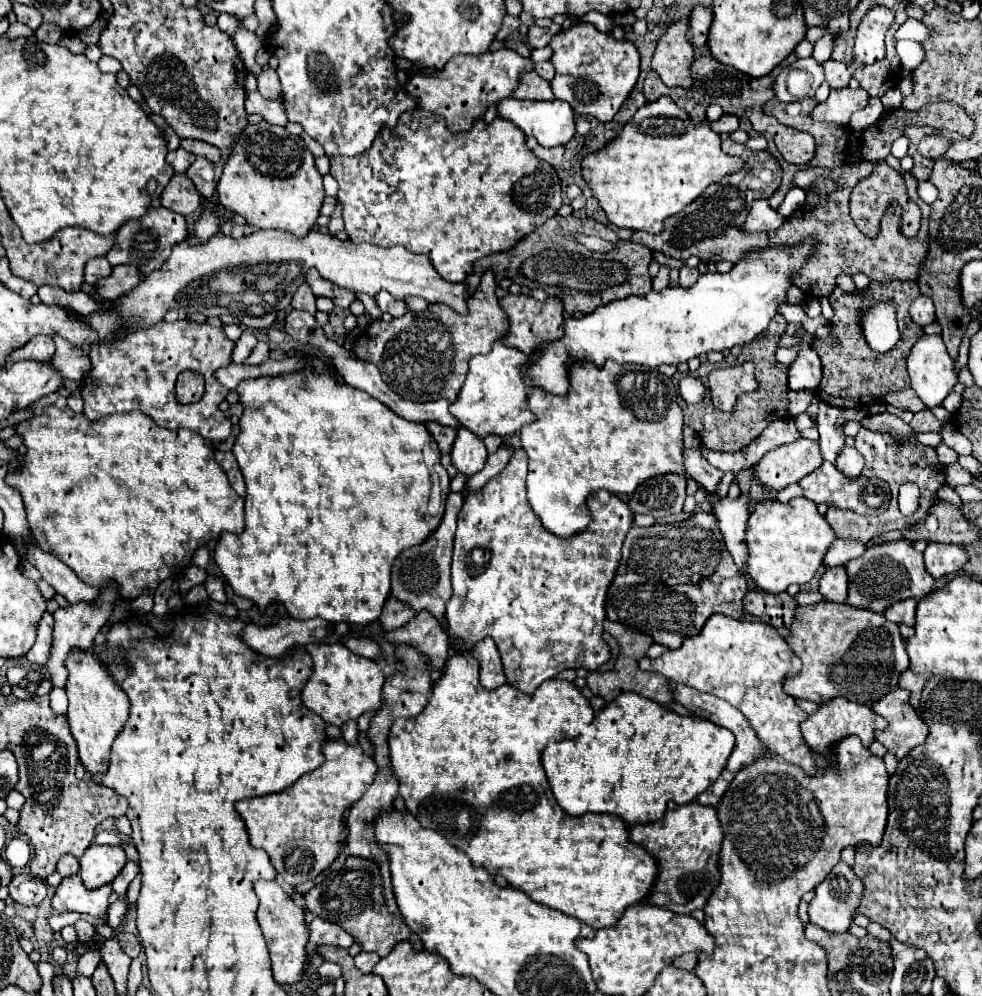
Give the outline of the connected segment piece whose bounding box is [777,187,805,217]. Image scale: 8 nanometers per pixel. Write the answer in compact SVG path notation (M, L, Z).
M791 189L789 193L787 193L787 197L785 197L785 201L777 207L777 213L779 215L783 215L783 217L789 217L797 207L801 207L803 205L803 201L805 201L805 191L803 189Z

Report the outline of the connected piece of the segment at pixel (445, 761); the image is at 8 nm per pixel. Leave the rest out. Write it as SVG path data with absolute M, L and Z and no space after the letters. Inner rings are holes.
M457 653L451 655L445 661L443 673L441 677L433 683L433 691L429 697L427 707L423 709L423 713L415 719L397 719L391 725L389 731L389 757L391 757L391 771L399 781L399 795L405 799L405 807L411 809L411 813L421 821L421 825L429 827L429 829L437 829L439 833L443 833L455 847L463 849L471 863L475 867L485 867L493 877L501 875L507 879L507 883L515 889L521 889L523 893L527 893L527 897L531 897L535 903L541 903L545 907L563 911L575 919L579 919L581 923L593 927L593 929L603 929L603 927L611 927L611 923L615 923L623 909L629 905L635 905L639 901L645 899L645 895L649 893L655 877L657 877L657 863L653 857L649 857L649 853L645 849L639 849L635 843L629 841L629 833L627 833L627 823L621 817L615 815L607 815L607 813L585 813L581 817L569 817L565 811L561 811L561 807L557 805L549 781L545 777L545 771L541 767L541 751L545 749L545 745L551 739L557 739L561 735L579 735L579 729L583 725L589 725L593 721L593 709L589 705L589 701L581 695L581 691L571 683L571 681L563 681L563 679L549 679L543 681L537 691L533 695L527 695L515 687L511 687L509 683L487 691L479 685L479 663L475 661L475 657L471 657L471 653ZM457 789L463 789L463 795L457 795L453 799L453 793ZM469 809L473 811L473 815L477 817L477 829L473 833L469 833Z

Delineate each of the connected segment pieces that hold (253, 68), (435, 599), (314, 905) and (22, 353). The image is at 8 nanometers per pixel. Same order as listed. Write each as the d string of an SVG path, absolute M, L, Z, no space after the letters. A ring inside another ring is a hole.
M237 31L233 35L233 43L239 51L239 57L243 59L245 67L249 69L249 73L253 75L261 75L263 67L255 63L255 53L261 49L263 43L259 40L259 37L255 33L249 33L249 31Z
M465 491L449 493L447 505L445 505L445 515L443 515L439 527L423 543L401 551L399 557L393 561L393 569L391 569L391 597L403 601L415 613L419 613L423 609L431 611L431 615L439 621L443 631L447 631L445 605L453 595L451 553L453 553L453 537L455 537L455 529L457 529L457 515L463 505L463 497L465 497Z
M347 857L343 867L323 875L309 893L305 893L307 909L321 919L337 923L343 927L355 943L361 945L361 951L373 951L381 957L387 957L399 941L409 941L411 931L403 921L395 921L387 913L387 905L381 893L381 875L377 863L361 857Z
M37 335L27 345L23 345L21 349L11 351L7 355L7 363L15 363L15 361L21 361L21 359L51 361L53 355L55 355L55 343L53 343L53 339L47 337L47 335Z

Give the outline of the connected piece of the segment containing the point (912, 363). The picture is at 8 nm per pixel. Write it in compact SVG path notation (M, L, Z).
M923 335L917 345L911 349L911 355L907 357L907 371L911 377L911 389L917 393L917 397L925 403L927 409L939 407L943 399L953 391L953 387L959 383L955 361L949 357L945 343L939 335Z

